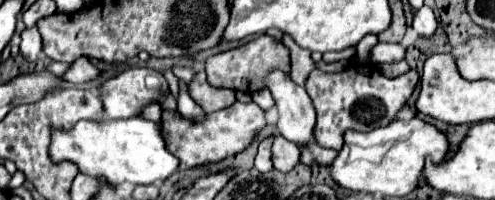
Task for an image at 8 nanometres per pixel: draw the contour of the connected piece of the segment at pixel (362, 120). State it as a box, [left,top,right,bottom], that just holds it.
[305,64,417,150]

